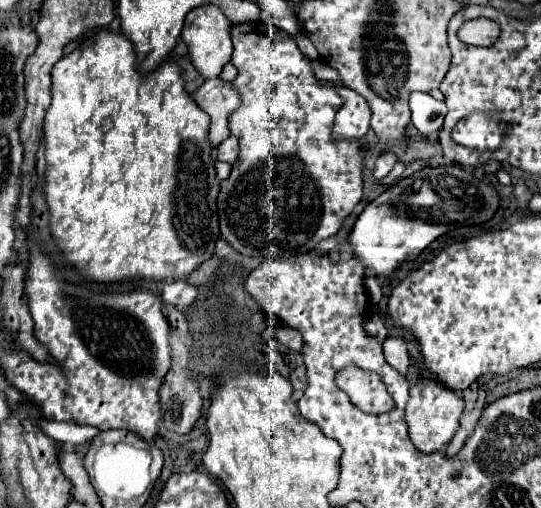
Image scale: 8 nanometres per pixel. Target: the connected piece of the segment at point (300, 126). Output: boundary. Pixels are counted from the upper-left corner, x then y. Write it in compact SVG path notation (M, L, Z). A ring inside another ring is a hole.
M259 20L255 24L239 24L231 28L231 40L233 40L233 66L237 68L237 76L235 76L235 88L239 90L243 104L229 116L229 130L233 136L239 138L239 160L233 164L231 176L227 180L221 182L221 192L219 192L219 200L217 200L217 212L219 212L219 226L221 226L221 236L243 256L255 256L255 258L277 258L277 256L295 256L301 252L311 250L317 242L337 234L337 230L341 228L343 220L353 212L355 204L361 200L363 194L363 180L361 180L361 172L363 172L363 160L361 160L361 146L363 140L333 140L331 138L331 128L333 128L333 118L337 108L341 106L341 98L331 90L331 88L321 88L311 66L309 60L299 52L295 40L283 32L277 30L271 22L267 20Z

